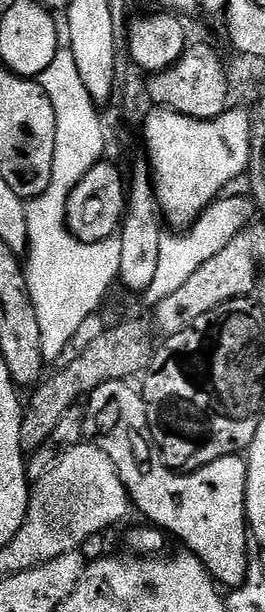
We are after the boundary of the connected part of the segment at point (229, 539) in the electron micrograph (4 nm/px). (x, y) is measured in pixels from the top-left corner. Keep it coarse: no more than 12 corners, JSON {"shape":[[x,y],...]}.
{"shape":[[125,386],[92,390],[84,437],[133,506],[221,586],[248,566],[243,456],[140,465]]}

